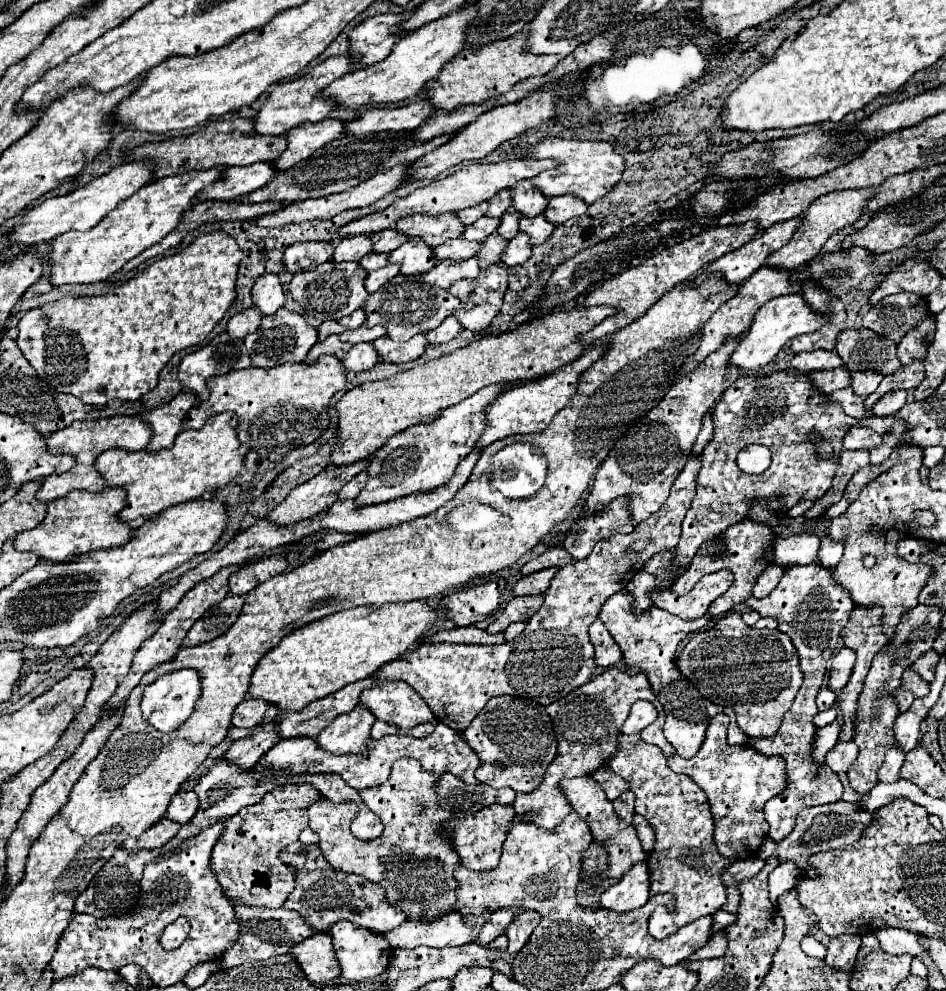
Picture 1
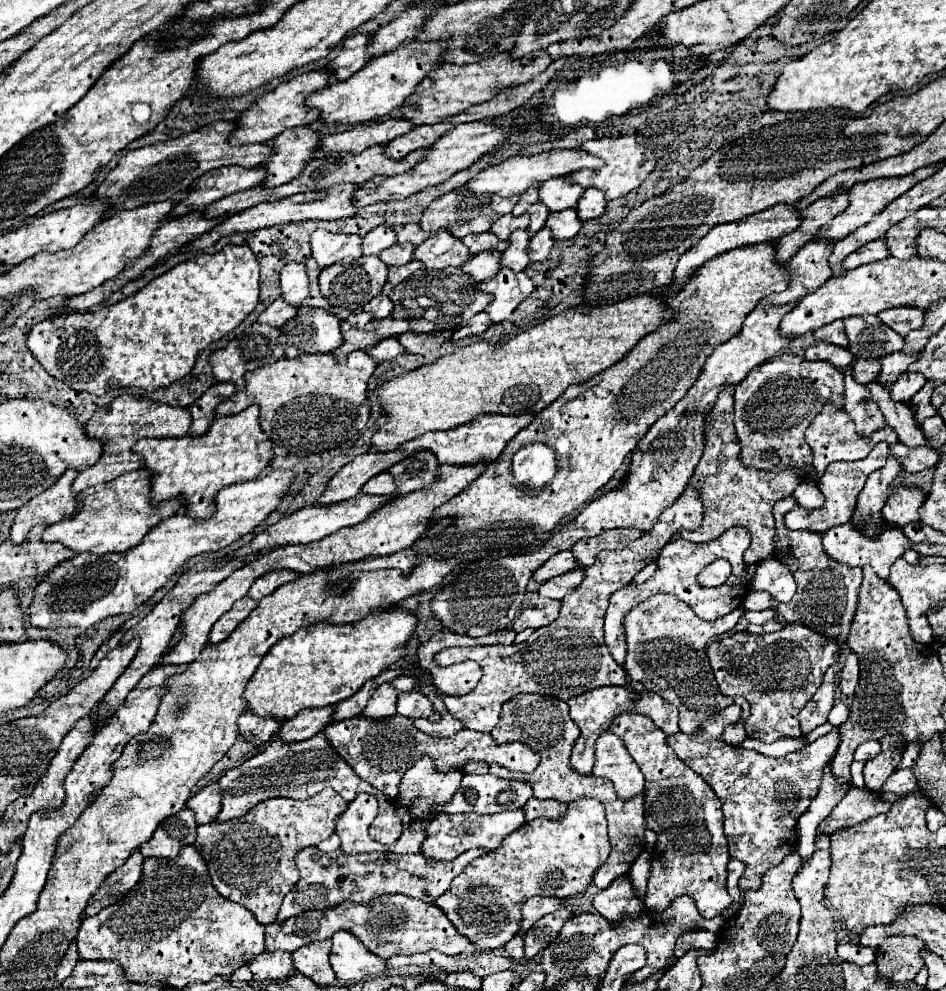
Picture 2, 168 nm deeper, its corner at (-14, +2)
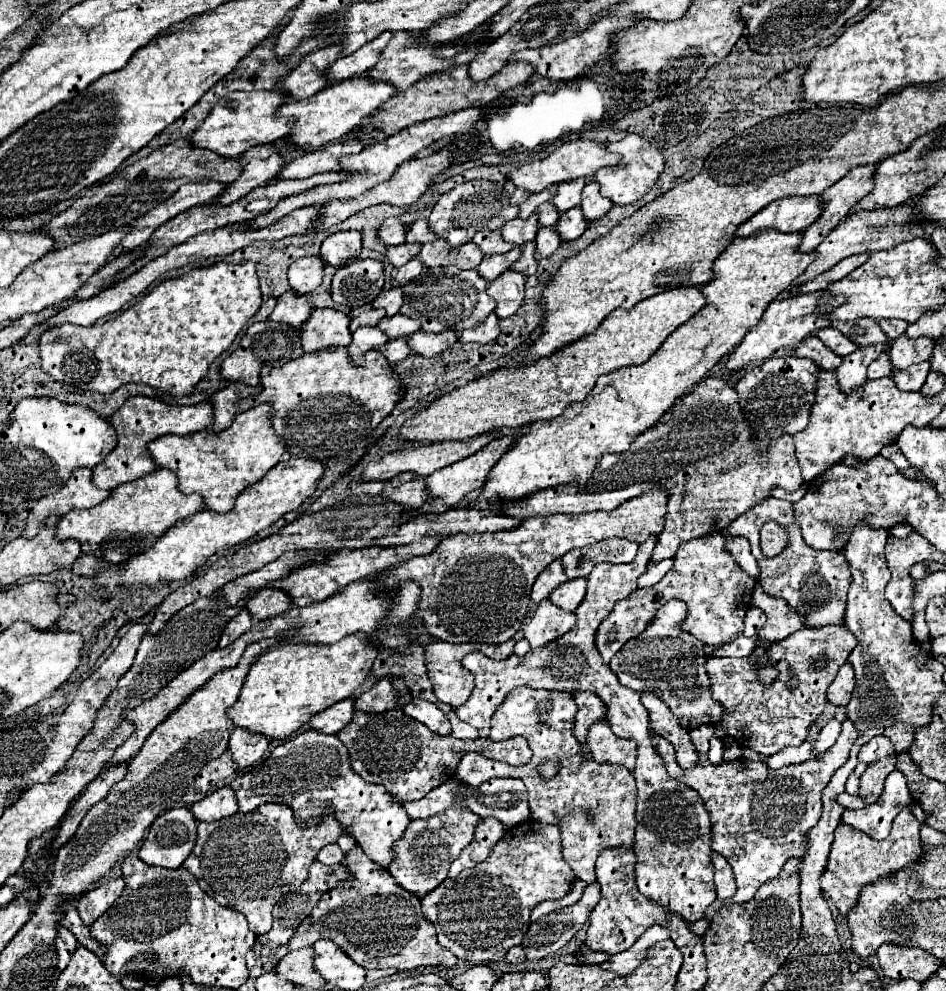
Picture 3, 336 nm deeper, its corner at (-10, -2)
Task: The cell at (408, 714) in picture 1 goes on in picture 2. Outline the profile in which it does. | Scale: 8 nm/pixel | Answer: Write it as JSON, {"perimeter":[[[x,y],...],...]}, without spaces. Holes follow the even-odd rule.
{"perimeter":[[[410,691],[410,693],[402,693],[402,697],[398,697],[398,715],[406,715],[410,719],[414,717],[426,717],[426,719],[434,719],[434,709],[432,703],[426,695]]]}

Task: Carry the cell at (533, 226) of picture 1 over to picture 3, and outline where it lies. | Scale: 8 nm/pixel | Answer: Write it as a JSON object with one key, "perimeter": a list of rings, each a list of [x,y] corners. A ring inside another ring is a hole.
{"perimeter":[[[574,207],[566,213],[560,215],[560,221],[556,225],[558,229],[558,235],[564,239],[564,241],[570,241],[570,239],[578,239],[588,227],[588,221],[584,219],[582,215],[582,209],[580,207]]]}

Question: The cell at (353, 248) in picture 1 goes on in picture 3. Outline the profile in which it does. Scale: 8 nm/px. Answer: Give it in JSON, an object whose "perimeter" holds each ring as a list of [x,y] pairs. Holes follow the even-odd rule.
{"perimeter":[[[386,219],[378,231],[378,239],[384,245],[402,245],[406,241],[406,225],[398,219]]]}

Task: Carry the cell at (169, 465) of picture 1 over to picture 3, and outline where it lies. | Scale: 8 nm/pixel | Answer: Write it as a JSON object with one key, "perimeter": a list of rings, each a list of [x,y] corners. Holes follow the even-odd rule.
{"perimeter":[[[258,405],[240,413],[232,427],[220,433],[198,431],[186,437],[164,435],[148,445],[158,467],[166,467],[178,475],[178,487],[182,493],[200,493],[206,507],[226,513],[234,507],[236,497],[258,483],[286,453],[284,441],[272,429],[272,405]]]}

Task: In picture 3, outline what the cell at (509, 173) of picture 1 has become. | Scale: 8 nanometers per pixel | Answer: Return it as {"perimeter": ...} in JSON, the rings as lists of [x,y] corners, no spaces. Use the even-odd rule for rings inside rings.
{"perimeter":[[[574,139],[574,141],[568,141],[560,147],[556,147],[546,159],[528,163],[528,165],[520,167],[518,171],[510,173],[508,179],[514,181],[516,187],[520,187],[520,189],[526,189],[530,193],[538,193],[538,191],[544,191],[550,185],[558,185],[558,183],[564,183],[564,181],[574,181],[578,177],[594,175],[602,167],[618,165],[618,161],[620,161],[618,153],[610,153],[604,143],[588,141],[588,139]]]}

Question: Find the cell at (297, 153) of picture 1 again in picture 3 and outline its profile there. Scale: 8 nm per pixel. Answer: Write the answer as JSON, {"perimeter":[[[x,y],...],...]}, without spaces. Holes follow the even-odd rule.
{"perimeter":[[[270,145],[248,149],[238,157],[238,161],[242,165],[242,173],[234,183],[226,185],[226,193],[222,193],[222,197],[218,197],[216,201],[220,205],[230,205],[246,193],[250,193],[252,189],[272,183],[278,171],[284,167],[284,159],[276,155],[276,151]]]}

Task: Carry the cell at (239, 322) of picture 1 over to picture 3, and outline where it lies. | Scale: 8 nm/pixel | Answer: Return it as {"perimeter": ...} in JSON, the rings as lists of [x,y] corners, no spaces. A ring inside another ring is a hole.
{"perimeter":[[[286,291],[278,299],[278,303],[276,303],[276,307],[274,307],[272,315],[270,315],[270,321],[282,321],[286,325],[300,327],[302,323],[306,323],[306,317],[310,317],[312,309],[314,309],[314,305],[306,295]]]}

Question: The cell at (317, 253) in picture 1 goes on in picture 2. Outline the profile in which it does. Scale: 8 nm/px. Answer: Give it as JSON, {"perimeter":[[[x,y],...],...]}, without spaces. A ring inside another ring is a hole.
{"perimeter":[[[316,229],[310,235],[312,257],[316,259],[318,267],[328,267],[340,261],[352,261],[362,255],[360,251],[362,239],[358,235],[346,233],[328,233],[324,229]]]}

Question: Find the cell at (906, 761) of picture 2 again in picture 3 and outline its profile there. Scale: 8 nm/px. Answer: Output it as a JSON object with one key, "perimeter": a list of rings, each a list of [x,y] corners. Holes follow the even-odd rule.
{"perimeter":[[[895,769],[886,778],[880,803],[868,805],[858,811],[844,811],[842,821],[850,823],[854,829],[866,833],[868,837],[880,841],[888,837],[894,817],[910,803],[912,797],[906,787],[906,777]]]}

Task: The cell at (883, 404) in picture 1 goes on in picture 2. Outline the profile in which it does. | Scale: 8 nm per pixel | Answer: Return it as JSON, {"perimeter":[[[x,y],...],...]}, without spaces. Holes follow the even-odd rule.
{"perimeter":[[[902,373],[902,377],[898,377],[898,381],[892,385],[890,397],[898,403],[910,401],[924,387],[924,383],[926,379],[920,373]]]}

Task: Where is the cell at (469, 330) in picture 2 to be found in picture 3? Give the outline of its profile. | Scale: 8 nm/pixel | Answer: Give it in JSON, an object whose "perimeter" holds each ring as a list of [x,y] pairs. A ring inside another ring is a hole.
{"perimeter":[[[490,313],[488,319],[474,327],[474,329],[466,329],[460,333],[460,341],[462,343],[490,343],[494,341],[498,335],[500,335],[500,327],[498,327],[498,315],[496,313]]]}

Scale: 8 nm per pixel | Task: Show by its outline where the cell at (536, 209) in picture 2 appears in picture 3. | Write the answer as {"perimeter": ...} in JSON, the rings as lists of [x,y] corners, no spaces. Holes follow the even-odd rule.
{"perimeter":[[[548,201],[548,203],[542,203],[538,207],[538,221],[540,221],[540,225],[546,225],[546,227],[556,225],[558,217],[560,217],[560,213],[558,213],[558,209],[554,209],[554,203]]]}

